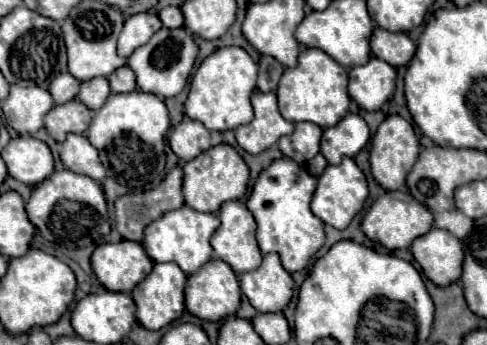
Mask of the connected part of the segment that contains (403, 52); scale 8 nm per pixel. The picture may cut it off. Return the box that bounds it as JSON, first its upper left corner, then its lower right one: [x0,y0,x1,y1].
[370,28,416,68]

